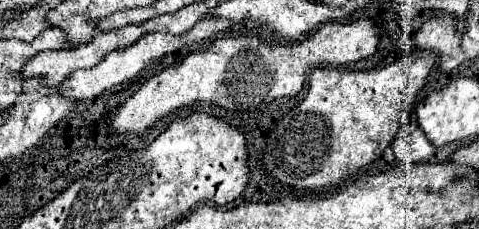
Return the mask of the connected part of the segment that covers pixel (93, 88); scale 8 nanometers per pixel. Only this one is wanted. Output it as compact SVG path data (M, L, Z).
M207 17L207 19L199 21L191 31L187 31L187 33L183 33L183 35L167 35L167 33L143 35L137 43L111 51L97 67L87 69L87 71L75 71L69 79L65 79L65 81L59 85L59 89L61 89L63 95L67 95L69 99L93 99L93 97L97 97L101 91L111 89L111 87L115 87L115 85L121 85L123 81L129 81L129 79L133 79L135 75L139 75L139 71L143 71L143 69L149 65L149 61L159 61L161 57L165 57L165 53L179 51L183 45L189 45L189 43L193 43L193 41L201 41L201 39L205 39L205 37L213 37L213 35L217 35L217 33L229 29L229 27L231 27L231 23L227 23L225 19Z

